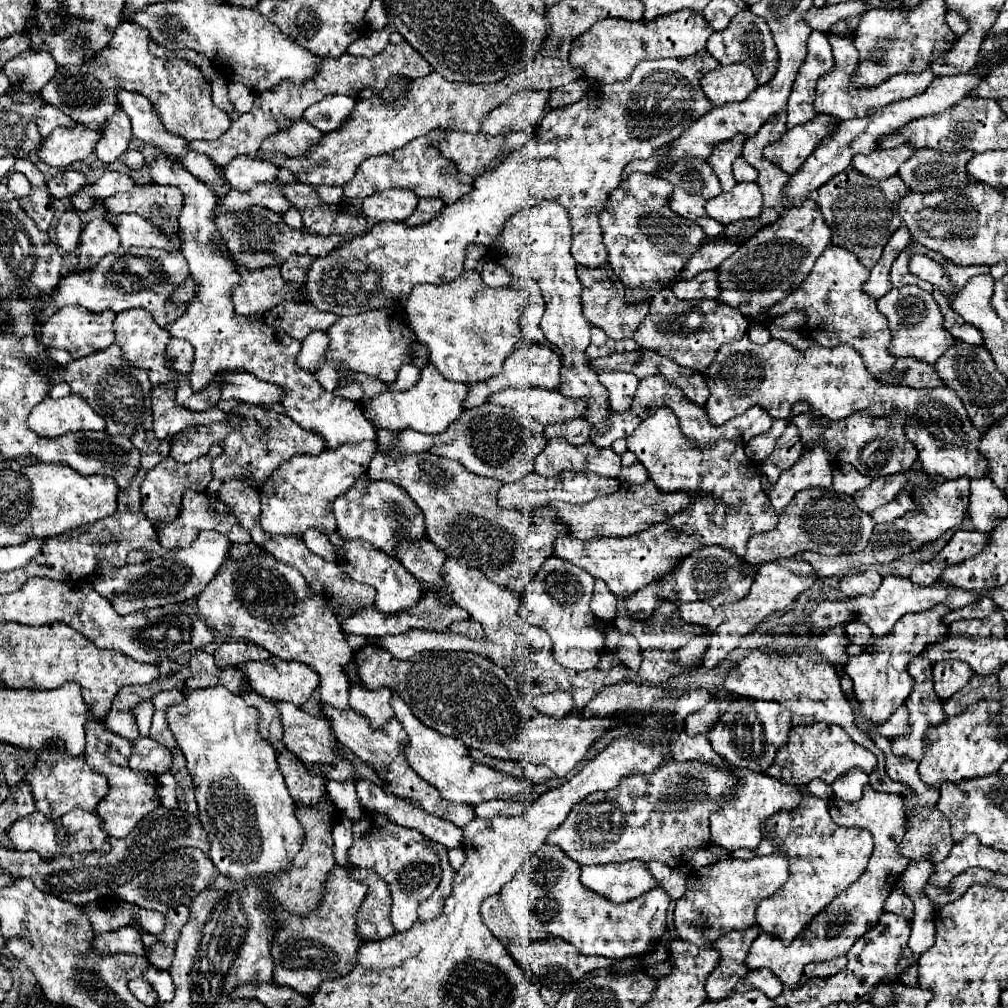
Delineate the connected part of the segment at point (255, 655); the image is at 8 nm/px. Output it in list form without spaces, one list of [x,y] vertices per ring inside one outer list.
[[[229,641],[223,643],[215,653],[215,663],[225,669],[225,667],[239,667],[247,661],[263,661],[267,659],[271,653],[255,643],[247,643],[247,641]]]

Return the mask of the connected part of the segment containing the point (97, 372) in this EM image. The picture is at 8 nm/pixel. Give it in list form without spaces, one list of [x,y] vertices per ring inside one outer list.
[[[109,345],[103,351],[97,351],[95,355],[83,357],[83,359],[73,359],[67,365],[59,365],[57,369],[49,369],[45,373],[45,379],[51,385],[57,383],[69,383],[71,393],[81,395],[85,401],[89,401],[89,405],[93,403],[93,409],[107,421],[105,431],[109,435],[127,435],[133,445],[139,449],[141,453],[141,465],[137,475],[131,479],[127,489],[119,489],[117,493],[117,503],[119,507],[125,509],[135,509],[141,505],[141,495],[139,495],[139,485],[143,481],[143,475],[147,475],[147,471],[151,467],[155,467],[159,461],[163,461],[169,455],[169,447],[171,441],[159,441],[153,433],[153,409],[151,409],[151,381],[147,377],[147,371],[127,363],[127,359],[123,357],[123,351],[119,345]]]

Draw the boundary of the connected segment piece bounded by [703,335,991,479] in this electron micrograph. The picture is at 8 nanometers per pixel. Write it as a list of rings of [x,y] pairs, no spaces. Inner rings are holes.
[[[745,335],[731,345],[723,345],[703,377],[711,391],[705,413],[713,425],[723,425],[753,405],[765,409],[773,419],[787,419],[795,401],[809,403],[817,415],[831,421],[839,421],[855,411],[871,411],[877,417],[903,411],[907,415],[905,435],[919,449],[919,461],[929,475],[979,479],[991,473],[987,459],[979,453],[981,433],[967,419],[967,411],[951,387],[941,385],[931,391],[911,391],[909,387],[883,385],[869,375],[861,355],[849,345],[835,349],[813,345],[803,353],[779,339],[755,345]],[[919,421],[921,425],[915,425]]]

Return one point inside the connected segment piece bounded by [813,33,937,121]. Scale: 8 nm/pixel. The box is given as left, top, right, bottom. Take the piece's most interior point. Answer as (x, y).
(836, 95)

